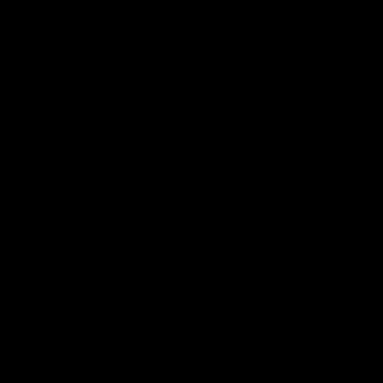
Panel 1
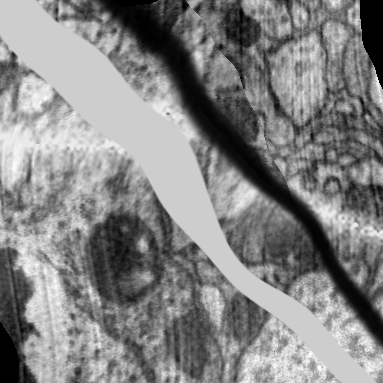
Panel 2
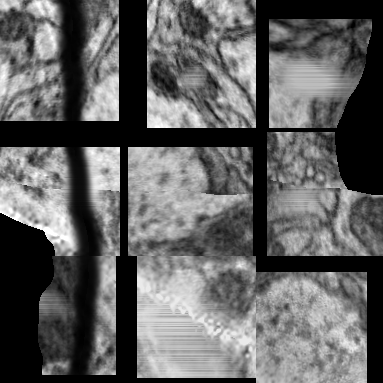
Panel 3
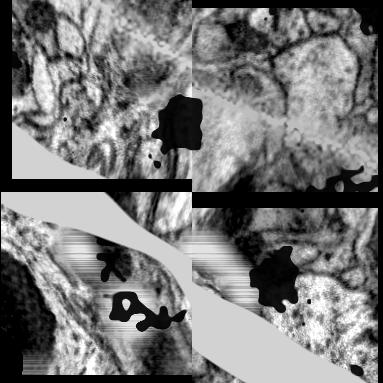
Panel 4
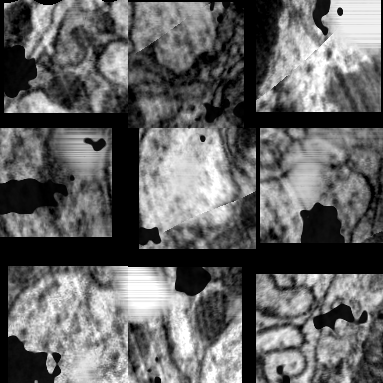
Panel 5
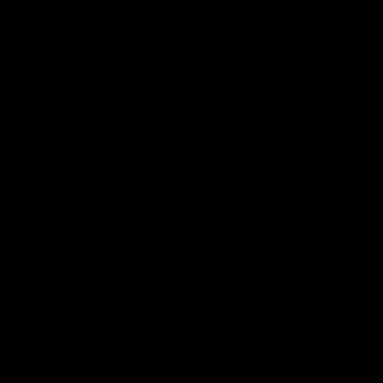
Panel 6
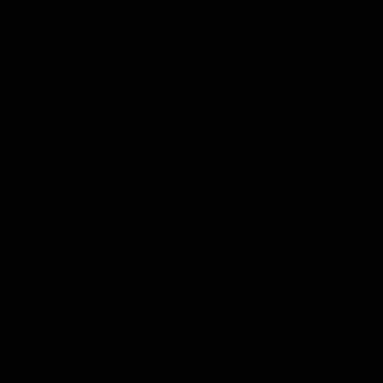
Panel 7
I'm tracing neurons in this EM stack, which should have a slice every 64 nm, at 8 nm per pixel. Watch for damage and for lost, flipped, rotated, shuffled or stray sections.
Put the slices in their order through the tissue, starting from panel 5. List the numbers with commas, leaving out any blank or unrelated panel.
5, 4, 3, 2

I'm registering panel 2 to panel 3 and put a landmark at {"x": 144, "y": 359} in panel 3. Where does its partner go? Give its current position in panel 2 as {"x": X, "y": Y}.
{"x": 149, "y": 372}

